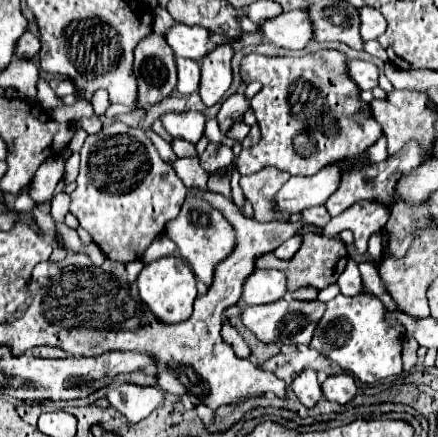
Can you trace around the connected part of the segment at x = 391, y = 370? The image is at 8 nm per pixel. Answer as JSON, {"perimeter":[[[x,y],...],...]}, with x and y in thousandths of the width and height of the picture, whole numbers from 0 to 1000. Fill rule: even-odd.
{"perimeter":[[[772,675],[749,689],[708,794],[767,826],[785,849],[813,858],[831,876],[858,876],[877,863],[918,854],[918,767],[877,739],[877,698],[868,684],[845,675]]]}

